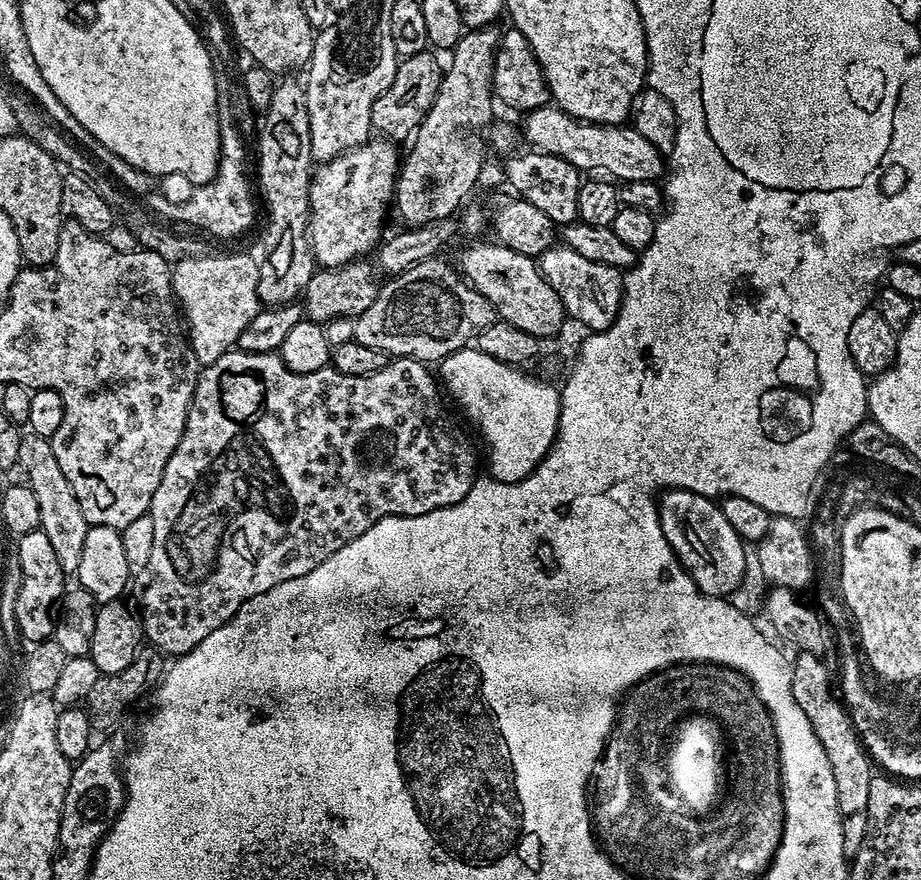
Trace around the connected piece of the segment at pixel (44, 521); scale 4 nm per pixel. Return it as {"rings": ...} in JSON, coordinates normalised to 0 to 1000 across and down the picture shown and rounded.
{"rings":[[[34,489],[27,490],[20,507],[21,531],[26,532],[28,549],[37,557],[37,566],[41,566],[43,584],[42,603],[54,611],[54,620],[63,630],[63,639],[72,652],[81,652],[85,638],[89,635],[89,619],[93,616],[93,607],[98,599],[97,588],[89,580],[76,548],[72,548],[72,539],[67,539],[67,530],[63,530],[63,520],[59,520],[56,501],[53,497],[43,495]]]}

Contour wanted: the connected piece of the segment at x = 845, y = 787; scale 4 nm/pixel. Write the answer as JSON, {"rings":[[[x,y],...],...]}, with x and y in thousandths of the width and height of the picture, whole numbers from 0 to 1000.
{"rings":[[[869,741],[865,750],[860,755],[860,788],[862,798],[871,802],[875,816],[879,816],[879,825],[893,843],[893,852],[901,864],[901,875],[906,877],[906,898],[910,907],[910,920],[914,932],[914,948],[917,960],[928,966],[941,939],[941,908],[944,906],[945,889],[949,881],[948,865],[935,845],[929,827],[925,823],[922,808],[910,794],[906,784],[906,773],[899,769],[899,759],[891,747],[881,741]]]}

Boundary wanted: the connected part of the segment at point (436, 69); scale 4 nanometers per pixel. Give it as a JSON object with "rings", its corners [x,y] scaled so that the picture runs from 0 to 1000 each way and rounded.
{"rings":[[[448,58],[445,61],[447,64],[433,72],[427,95],[405,118],[403,125],[405,147],[410,150],[413,148],[412,151],[422,160],[444,160],[456,144],[467,120],[470,119],[471,111],[474,110],[482,77],[480,73],[478,75],[470,58],[460,58]]]}

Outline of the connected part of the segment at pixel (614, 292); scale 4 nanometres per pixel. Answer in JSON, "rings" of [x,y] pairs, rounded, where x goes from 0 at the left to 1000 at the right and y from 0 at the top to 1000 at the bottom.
{"rings":[[[599,280],[594,285],[590,285],[584,291],[584,303],[593,317],[597,320],[597,325],[604,328],[608,340],[612,343],[616,358],[630,359],[635,355],[638,359],[660,359],[668,360],[675,340],[675,309],[672,305],[659,305],[654,300],[646,300],[636,293],[632,293],[623,284],[611,280]]]}

